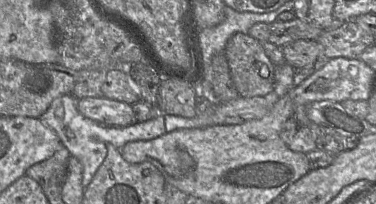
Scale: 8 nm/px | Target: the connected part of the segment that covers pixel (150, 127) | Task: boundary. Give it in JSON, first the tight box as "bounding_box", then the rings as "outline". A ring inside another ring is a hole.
{"bounding_box":[40,94,166,188],"outline":[[[72,94],[56,98],[40,120],[52,128],[59,136],[62,144],[83,164],[82,184],[86,188],[107,156],[107,144],[121,149],[128,142],[146,141],[160,137],[166,133],[164,115],[144,122],[138,122],[128,127],[105,126],[83,116],[77,108],[76,99]]]}

